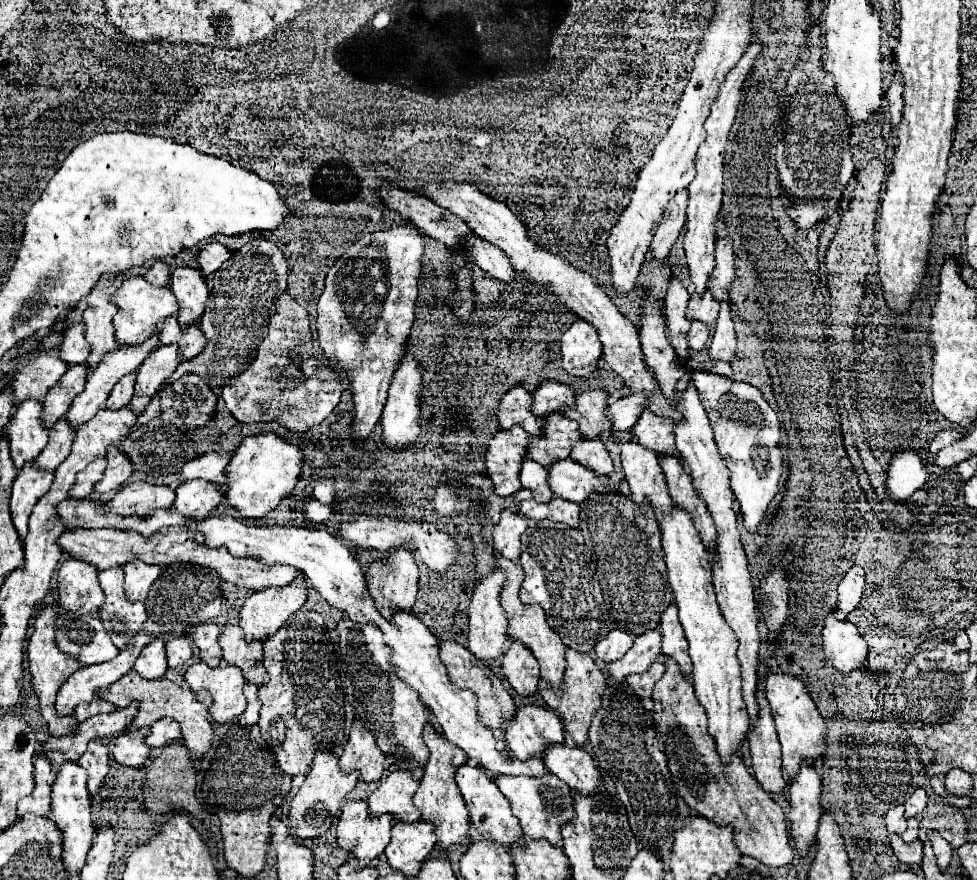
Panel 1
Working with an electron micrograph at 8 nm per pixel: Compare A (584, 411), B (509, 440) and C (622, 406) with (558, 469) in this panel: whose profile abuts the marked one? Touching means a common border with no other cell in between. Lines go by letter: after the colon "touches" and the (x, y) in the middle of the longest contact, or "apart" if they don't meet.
A: apart
B: apart
C: apart

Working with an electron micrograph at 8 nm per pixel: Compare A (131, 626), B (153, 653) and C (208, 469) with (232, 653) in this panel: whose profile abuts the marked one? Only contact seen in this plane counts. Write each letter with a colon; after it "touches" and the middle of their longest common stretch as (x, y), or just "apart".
A: apart
B: apart
C: apart

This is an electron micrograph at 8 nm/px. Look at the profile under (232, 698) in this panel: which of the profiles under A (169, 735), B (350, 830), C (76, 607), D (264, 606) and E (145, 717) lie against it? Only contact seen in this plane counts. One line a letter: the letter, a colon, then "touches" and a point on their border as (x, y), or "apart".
A: apart
B: apart
C: apart
D: apart
E: touches (209, 694)

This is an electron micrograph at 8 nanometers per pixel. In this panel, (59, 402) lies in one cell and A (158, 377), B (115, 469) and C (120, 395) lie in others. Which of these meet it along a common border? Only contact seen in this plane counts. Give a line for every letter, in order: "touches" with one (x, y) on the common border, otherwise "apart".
A: apart
B: apart
C: apart

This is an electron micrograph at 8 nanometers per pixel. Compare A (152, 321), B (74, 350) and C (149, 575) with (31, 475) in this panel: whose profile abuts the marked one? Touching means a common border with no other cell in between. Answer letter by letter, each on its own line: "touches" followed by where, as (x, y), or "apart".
A: apart
B: apart
C: apart

